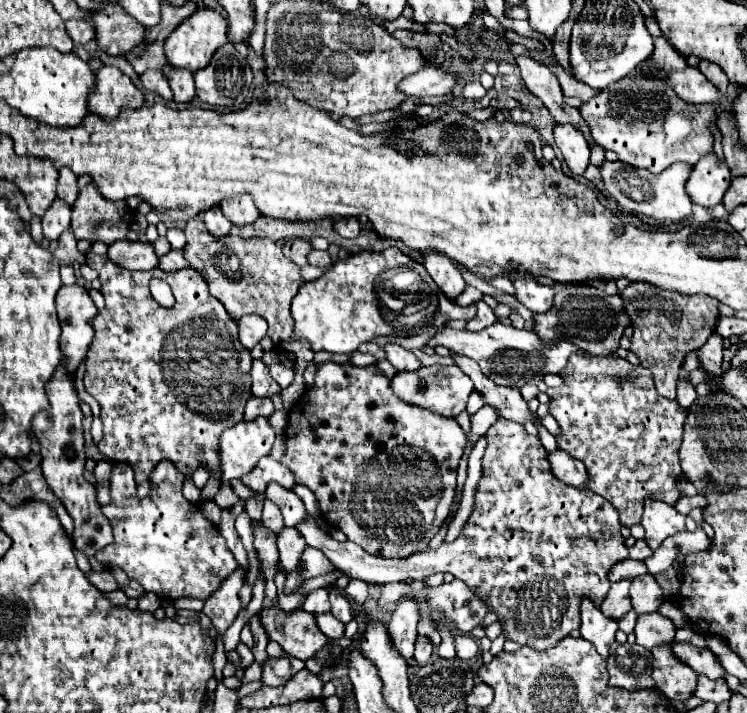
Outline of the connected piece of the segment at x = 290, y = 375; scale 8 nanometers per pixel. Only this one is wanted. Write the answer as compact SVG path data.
M272 364L270 366L270 372L272 372L272 378L282 386L282 388L288 388L292 382L294 382L294 370L292 368L286 368L282 364Z

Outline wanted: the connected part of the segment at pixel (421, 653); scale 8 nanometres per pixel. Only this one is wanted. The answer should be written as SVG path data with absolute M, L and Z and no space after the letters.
M424 636L417 638L414 650L414 658L419 666L424 666L429 661L433 651L433 644Z

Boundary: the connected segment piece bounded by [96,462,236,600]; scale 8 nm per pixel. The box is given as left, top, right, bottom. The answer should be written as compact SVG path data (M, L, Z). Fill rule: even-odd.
M120 462L114 466L112 478L110 478L110 488L112 488L112 502L102 506L104 516L110 520L112 530L114 530L114 542L104 546L98 554L96 560L106 566L106 568L120 568L124 570L132 580L140 582L146 592L156 592L160 598L200 598L206 600L208 594L220 586L220 582L236 568L234 554L226 546L226 540L222 538L220 530L216 524L206 520L202 512L198 510L196 504L190 504L182 496L182 482L184 476L178 472L178 484L156 484L156 494L152 494L150 500L140 500L136 494L136 482L134 482L134 472L128 466L128 462Z

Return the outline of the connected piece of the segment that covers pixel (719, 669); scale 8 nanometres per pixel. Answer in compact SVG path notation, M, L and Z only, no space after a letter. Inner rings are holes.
M678 642L674 644L674 650L676 650L678 658L682 662L686 662L688 666L692 666L698 674L706 674L712 680L726 678L726 670L712 650L696 648L696 646L690 646L690 644L678 644Z

